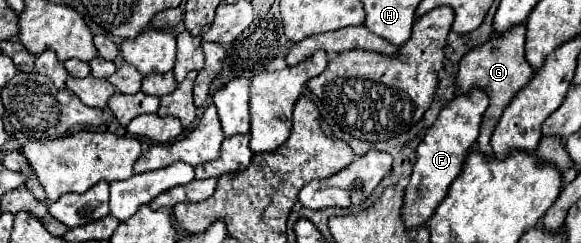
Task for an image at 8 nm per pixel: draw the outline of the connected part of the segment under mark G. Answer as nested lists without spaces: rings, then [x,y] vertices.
[[[518,24],[504,34],[494,34],[488,42],[484,42],[484,46],[478,46],[476,50],[470,50],[460,60],[460,70],[458,70],[458,80],[456,80],[460,90],[470,92],[472,88],[482,88],[490,96],[490,106],[484,114],[480,136],[476,140],[478,150],[486,156],[494,156],[492,146],[490,146],[490,136],[492,136],[504,108],[510,104],[514,94],[520,88],[524,88],[524,84],[528,84],[528,80],[534,74],[534,68],[528,64],[526,54],[524,54],[524,34],[526,34],[526,26]]]

